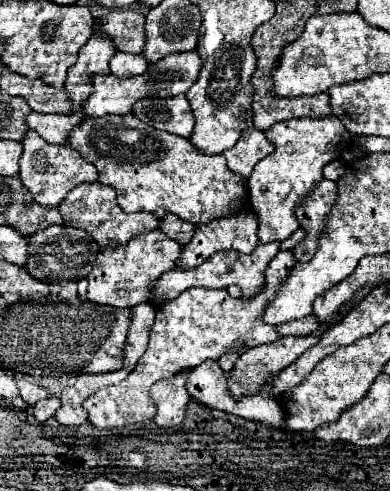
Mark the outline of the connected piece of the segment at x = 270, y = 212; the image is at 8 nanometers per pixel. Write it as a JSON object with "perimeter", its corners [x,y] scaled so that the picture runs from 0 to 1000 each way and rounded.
{"perimeter":[[[849,236],[823,244],[767,240],[710,248],[679,269],[679,277],[705,297],[705,310],[674,322],[649,342],[638,363],[638,411],[664,436],[664,489],[726,493],[767,464],[756,428],[782,415],[782,407],[828,367],[828,342],[869,322],[869,297],[874,310],[879,301],[900,297],[905,273],[890,269],[890,261],[864,236]]]}

